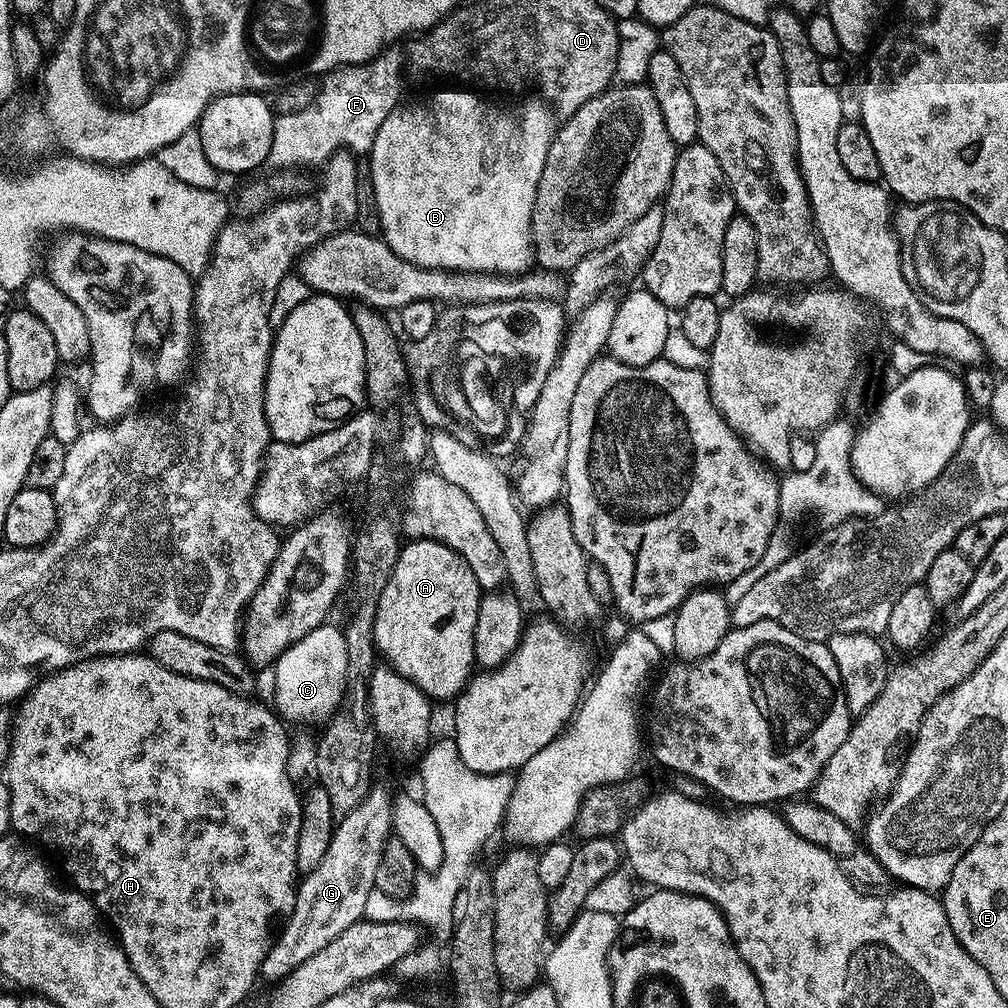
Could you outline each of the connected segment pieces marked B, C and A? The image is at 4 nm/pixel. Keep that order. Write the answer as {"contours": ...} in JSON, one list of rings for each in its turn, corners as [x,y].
{"contours":[[[[444,88],[441,92],[434,93],[432,97],[426,97],[425,100],[416,100],[413,104],[408,105],[406,102],[401,102],[396,105],[396,109],[389,114],[386,122],[378,126],[378,134],[374,134],[370,163],[374,194],[378,202],[382,239],[398,255],[423,268],[483,270],[497,274],[520,274],[533,263],[532,196],[538,190],[540,165],[546,162],[550,133],[554,128],[554,123],[552,124],[551,118],[548,117],[549,105],[539,99],[536,100],[528,100],[525,104],[518,105],[517,108],[491,108],[486,101],[476,100],[472,92],[453,92],[450,88]]],[[[325,622],[323,624],[319,624],[317,628],[314,630],[310,630],[310,634],[306,634],[302,637],[298,642],[294,642],[290,647],[283,652],[280,657],[275,662],[274,671],[276,671],[276,704],[274,703],[274,708],[277,713],[285,721],[291,722],[291,720],[321,720],[327,719],[332,716],[332,714],[339,707],[340,703],[343,700],[344,691],[347,686],[347,678],[346,678],[346,638],[344,637],[343,631],[339,627],[335,628],[332,625],[332,622]]],[[[408,540],[401,547],[390,582],[377,604],[374,618],[377,653],[422,689],[425,696],[433,701],[451,701],[464,691],[473,675],[474,626],[481,599],[482,590],[463,556],[436,540]]]]}

